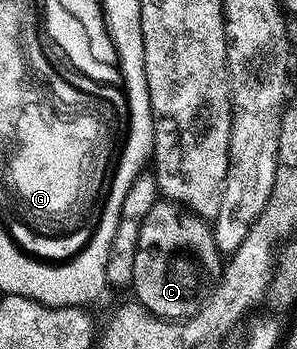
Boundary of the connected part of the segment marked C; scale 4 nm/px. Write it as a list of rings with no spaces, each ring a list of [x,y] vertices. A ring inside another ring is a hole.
[[[160,201],[149,209],[141,225],[141,237],[137,241],[137,258],[133,261],[133,277],[130,286],[135,287],[134,298],[149,314],[166,321],[186,321],[202,309],[207,298],[223,277],[225,259],[214,240],[212,228],[204,220],[188,212],[181,203]]]

